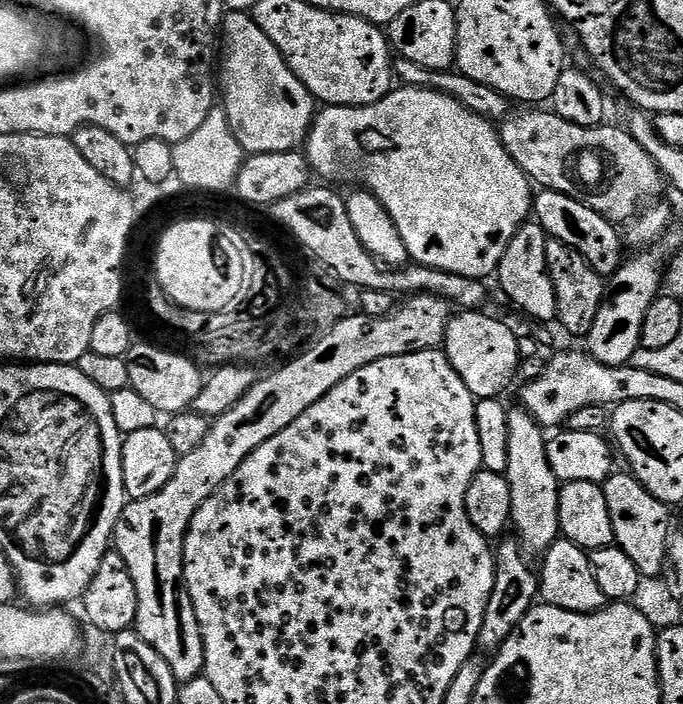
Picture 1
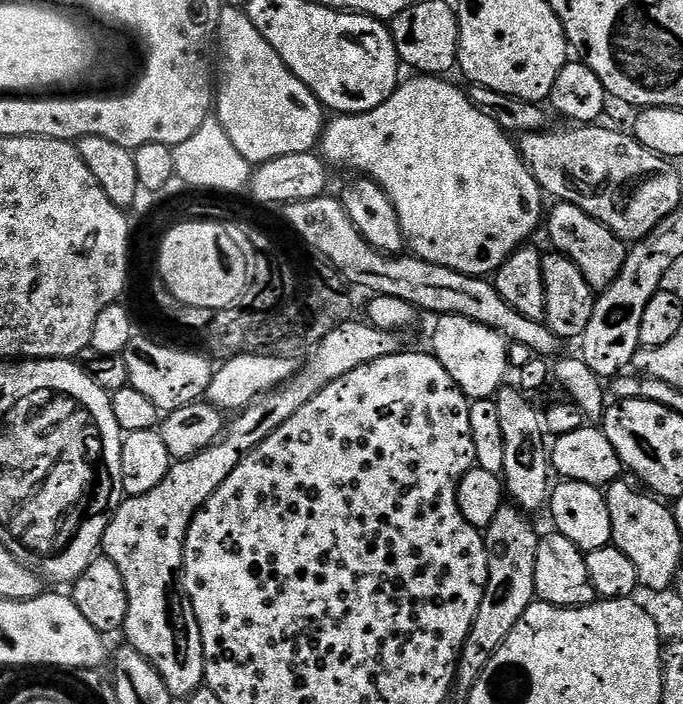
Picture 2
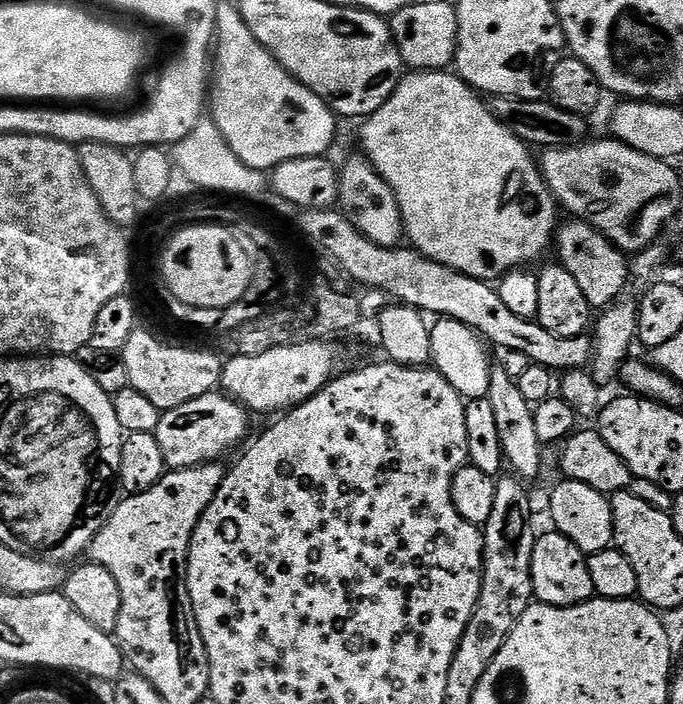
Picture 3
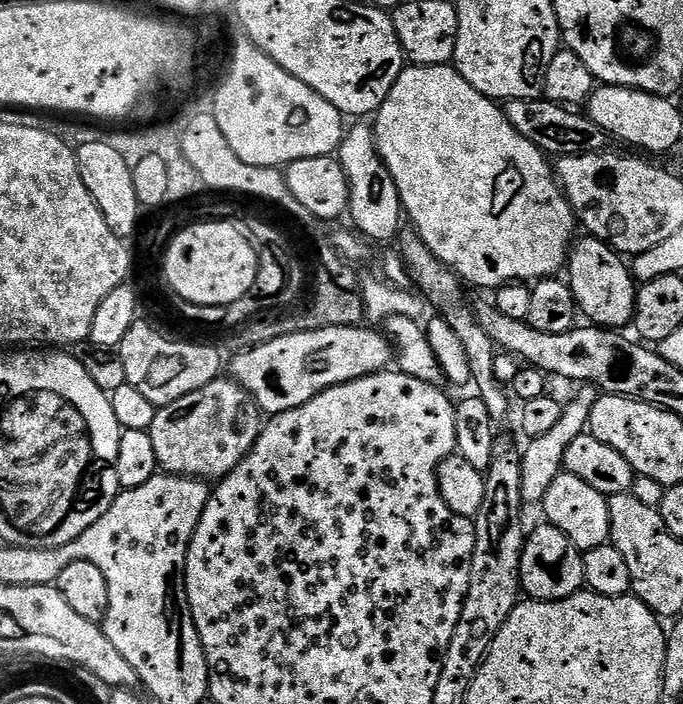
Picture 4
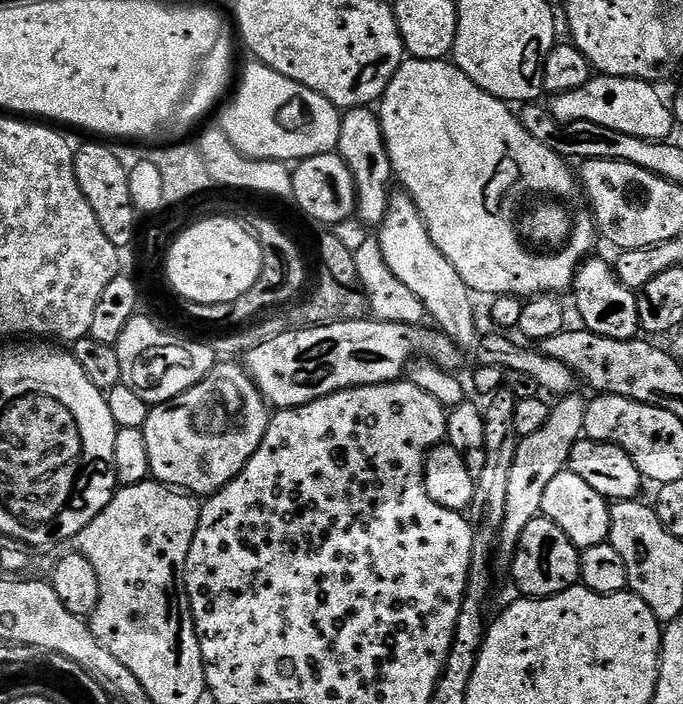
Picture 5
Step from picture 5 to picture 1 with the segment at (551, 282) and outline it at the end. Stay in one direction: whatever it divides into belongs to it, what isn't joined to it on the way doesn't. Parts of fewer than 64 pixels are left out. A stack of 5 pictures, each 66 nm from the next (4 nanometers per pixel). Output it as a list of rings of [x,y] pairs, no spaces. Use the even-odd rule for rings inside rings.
[[[400,86],[389,92],[387,96],[383,96],[378,102],[361,108],[321,107],[315,113],[315,120],[308,132],[306,155],[313,173],[324,179],[321,181],[332,186],[352,184],[348,186],[359,186],[363,191],[373,192],[378,198],[378,202],[382,202],[382,206],[386,206],[390,218],[394,218],[394,226],[398,226],[398,234],[402,234],[402,242],[406,242],[409,257],[415,263],[426,265],[427,268],[462,274],[475,280],[488,278],[491,272],[493,275],[499,269],[514,234],[525,224],[532,212],[533,185],[530,183],[528,175],[514,162],[514,158],[510,158],[510,154],[506,154],[506,146],[502,146],[499,131],[494,127],[493,121],[483,120],[478,114],[466,110],[466,106],[462,106],[454,98],[429,88]]]

